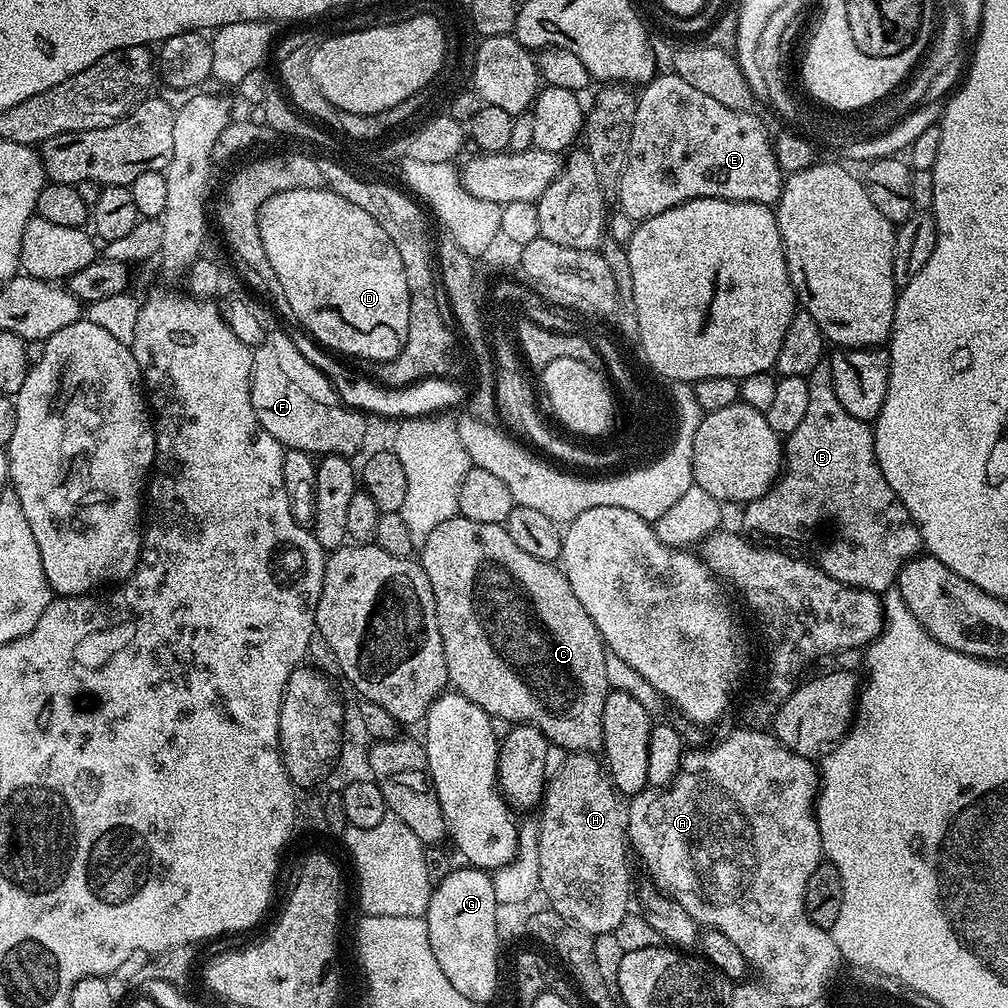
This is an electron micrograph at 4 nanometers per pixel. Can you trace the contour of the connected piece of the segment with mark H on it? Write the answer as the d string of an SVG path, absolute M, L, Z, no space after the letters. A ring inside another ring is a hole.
M573 752L565 755L559 761L556 773L551 773L550 779L547 781L544 789L544 798L542 801L542 809L544 813L538 819L538 827L540 830L540 888L542 892L548 895L551 911L562 914L562 918L566 918L570 922L574 922L578 926L582 926L582 930L586 930L594 938L607 932L615 933L620 922L630 912L628 906L628 895L632 892L632 876L628 873L628 854L630 856L630 845L628 838L628 827L626 825L626 812L620 803L621 797L618 795L616 788L612 785L612 777L608 774L608 769L602 763L599 755L591 752Z

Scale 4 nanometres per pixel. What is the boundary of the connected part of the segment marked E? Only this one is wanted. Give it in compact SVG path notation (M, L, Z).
M657 74L639 89L636 113L634 114L633 134L630 139L629 157L626 158L625 170L621 176L618 208L631 218L633 222L649 220L654 214L662 214L679 204L685 204L687 200L698 198L718 198L719 200L745 200L751 204L775 205L784 190L785 173L780 171L780 163L776 157L773 137L768 137L768 128L756 117L755 111L743 112L742 110L729 110L722 106L715 98L710 98L700 91L694 90L687 82L682 82L675 74Z

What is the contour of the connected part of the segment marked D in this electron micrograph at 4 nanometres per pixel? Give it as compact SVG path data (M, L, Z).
M327 187L291 188L270 197L260 208L260 217L258 218L262 250L266 250L266 258L282 286L282 296L286 298L288 303L287 311L296 315L296 320L300 323L297 325L307 332L317 344L341 357L357 356L360 360L373 360L376 364L385 363L384 365L387 365L400 355L410 330L410 290L406 286L402 258L398 254L398 250L394 250L394 242L390 242L386 230L382 230L382 226L378 226L378 222L374 222L374 218L370 218L370 214L366 214L366 210L362 210L362 206L354 206L354 202L346 202L346 198L341 196L339 191L328 191Z

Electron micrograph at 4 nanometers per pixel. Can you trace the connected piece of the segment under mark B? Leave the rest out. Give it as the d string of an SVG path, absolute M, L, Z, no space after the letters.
M821 362L806 379L810 386L806 414L798 430L787 433L783 441L784 463L776 483L762 498L743 505L743 531L753 532L748 533L753 537L761 536L756 537L761 541L807 554L816 567L838 582L883 594L899 581L904 564L921 555L924 539L920 527L882 474L876 457L876 437L869 421L854 418L838 402L832 385L831 363Z

